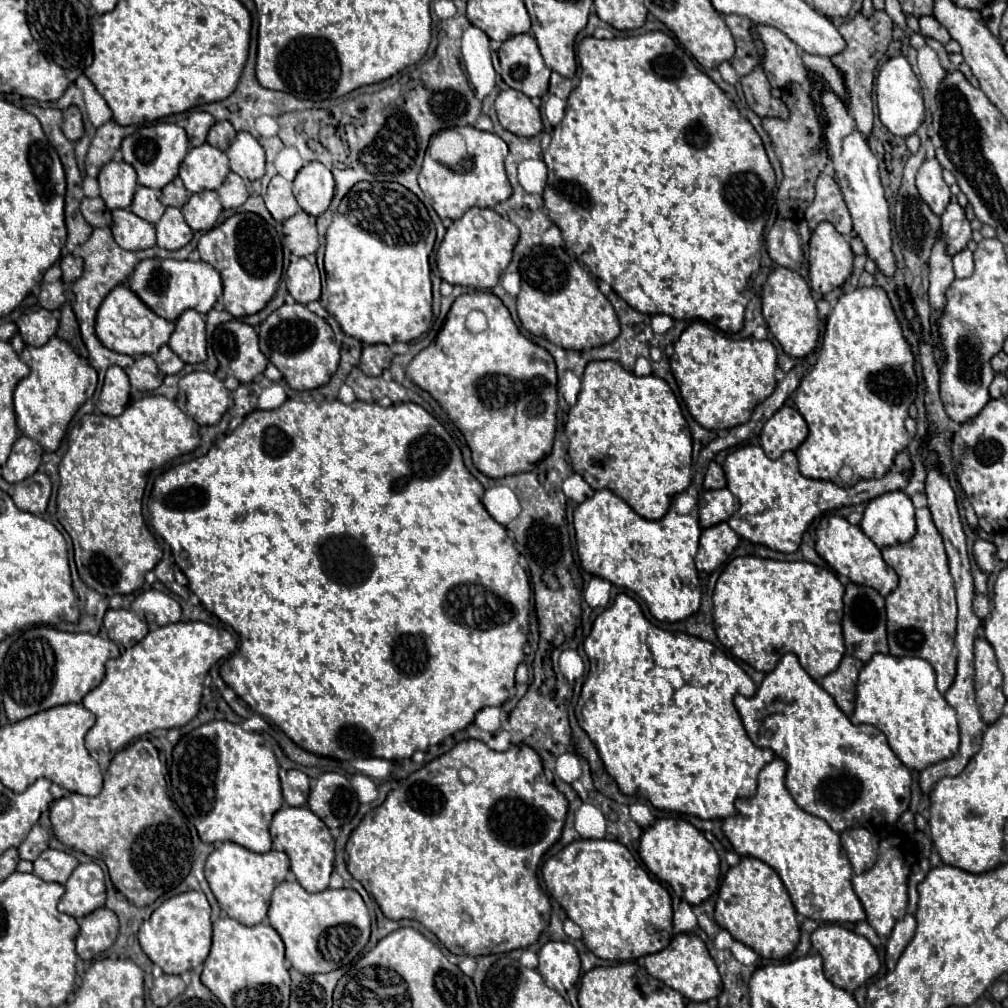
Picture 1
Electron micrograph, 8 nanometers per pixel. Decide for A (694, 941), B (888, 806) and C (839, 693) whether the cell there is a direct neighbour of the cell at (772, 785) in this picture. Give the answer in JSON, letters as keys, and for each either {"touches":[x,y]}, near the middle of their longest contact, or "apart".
{"A":"apart","B":{"touches":[797,804]},"C":"apart"}

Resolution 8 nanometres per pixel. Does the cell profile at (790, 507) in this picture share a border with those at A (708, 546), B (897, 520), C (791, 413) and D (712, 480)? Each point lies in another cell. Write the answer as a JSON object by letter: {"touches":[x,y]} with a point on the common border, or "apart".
{"A":{"touches":[734,530]},"B":{"touches":[882,494]},"C":{"touches":[774,458]},"D":{"touches":[724,476]}}

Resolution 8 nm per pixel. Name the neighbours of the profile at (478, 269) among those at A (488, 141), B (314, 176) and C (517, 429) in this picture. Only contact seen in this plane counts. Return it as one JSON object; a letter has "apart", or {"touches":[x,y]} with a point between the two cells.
{"A":{"touches":[470,208]},"B":"apart","C":{"touches":[480,289]}}

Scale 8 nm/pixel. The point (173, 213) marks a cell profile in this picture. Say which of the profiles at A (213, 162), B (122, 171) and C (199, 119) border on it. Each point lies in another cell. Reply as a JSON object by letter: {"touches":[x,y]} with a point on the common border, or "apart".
{"A":"apart","B":"apart","C":"apart"}

